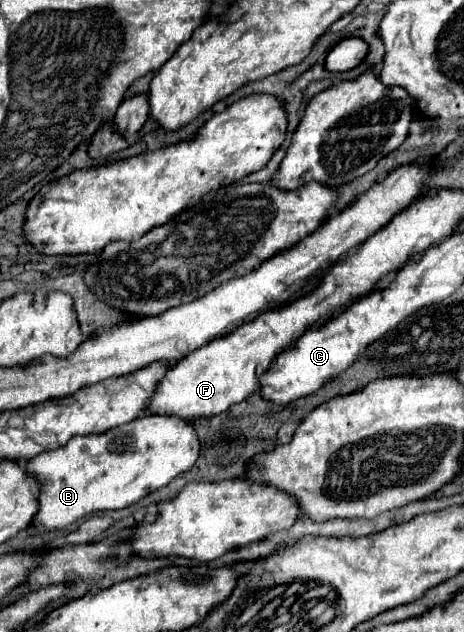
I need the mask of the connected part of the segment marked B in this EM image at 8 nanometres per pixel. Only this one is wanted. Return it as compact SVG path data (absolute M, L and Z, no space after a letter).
M144 415L140 419L134 419L132 423L126 423L124 427L116 427L116 431L108 431L108 435L86 435L70 439L66 447L40 453L26 463L28 473L36 475L42 483L40 511L36 513L34 525L54 531L54 529L64 529L66 525L94 511L124 509L140 501L148 493L168 485L176 475L190 471L198 461L198 455L200 455L200 441L194 425L190 421L170 415Z

